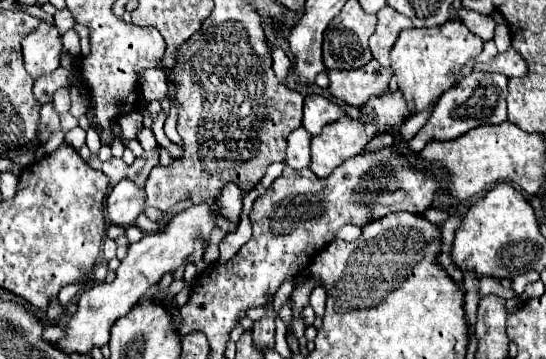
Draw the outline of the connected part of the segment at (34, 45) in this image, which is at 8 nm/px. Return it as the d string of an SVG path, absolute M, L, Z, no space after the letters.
M40 22L30 34L22 40L22 52L26 62L26 72L36 78L48 72L54 72L60 66L62 38L54 24Z

